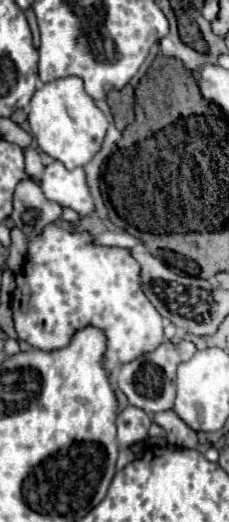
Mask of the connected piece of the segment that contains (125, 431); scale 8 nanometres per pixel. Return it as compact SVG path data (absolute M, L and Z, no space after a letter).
M125 407L119 415L117 415L117 439L121 447L129 447L133 443L139 443L147 437L149 425L151 425L151 417L139 409L139 407Z

